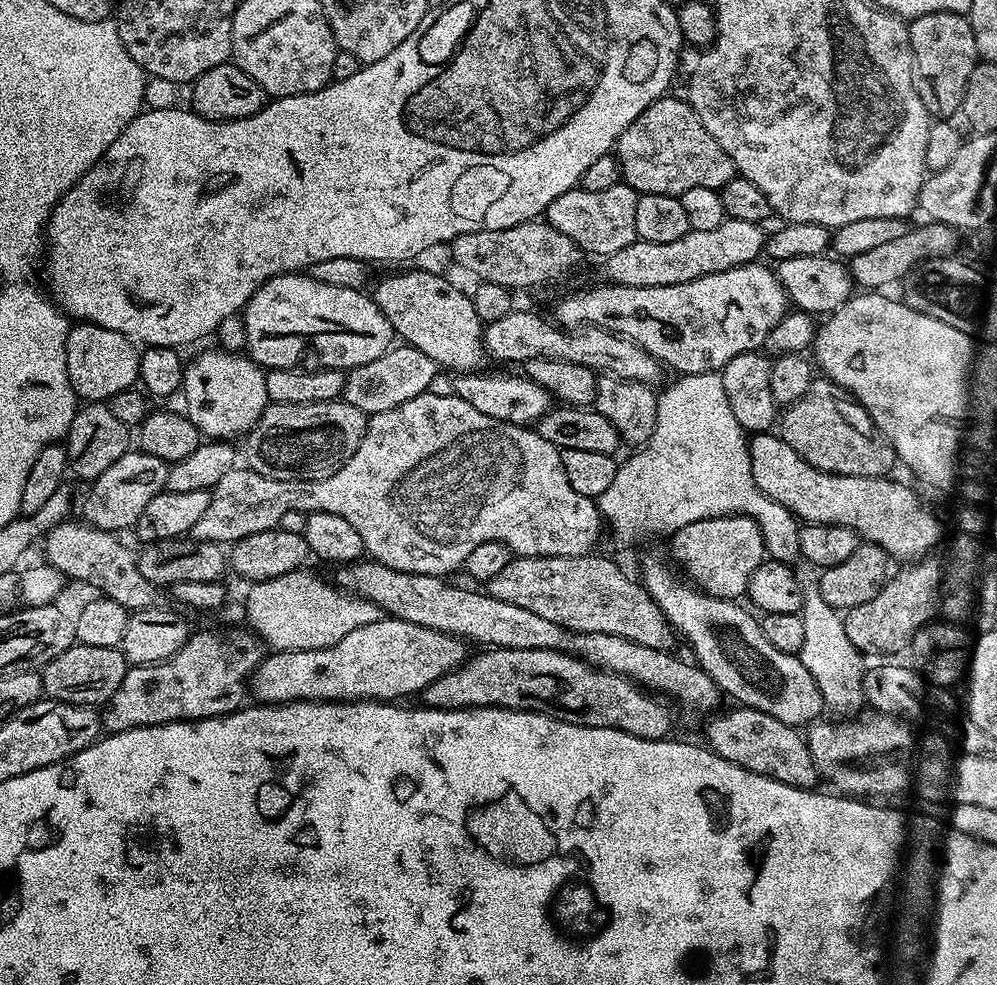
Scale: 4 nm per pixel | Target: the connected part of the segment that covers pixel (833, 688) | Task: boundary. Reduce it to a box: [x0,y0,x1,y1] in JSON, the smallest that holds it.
[796,572,865,718]

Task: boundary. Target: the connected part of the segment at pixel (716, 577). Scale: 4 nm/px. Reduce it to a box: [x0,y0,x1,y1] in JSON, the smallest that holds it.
[670,516,766,601]

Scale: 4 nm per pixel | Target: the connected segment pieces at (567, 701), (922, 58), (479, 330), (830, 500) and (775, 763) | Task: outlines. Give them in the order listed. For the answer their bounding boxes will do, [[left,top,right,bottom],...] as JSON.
[[423,648,673,740],[908,12,980,118],[370,268,485,374],[748,432,944,562],[707,706,818,787]]

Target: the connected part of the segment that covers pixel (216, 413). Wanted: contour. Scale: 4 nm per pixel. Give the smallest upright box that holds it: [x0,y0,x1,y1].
[182,346,269,441]

